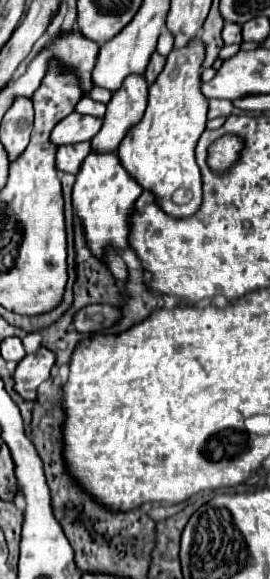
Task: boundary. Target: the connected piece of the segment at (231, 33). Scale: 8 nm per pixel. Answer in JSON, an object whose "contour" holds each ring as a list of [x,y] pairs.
{"contour":[[[226,22],[224,30],[222,30],[222,40],[224,44],[240,44],[242,42],[242,34],[240,34],[240,26]]]}

